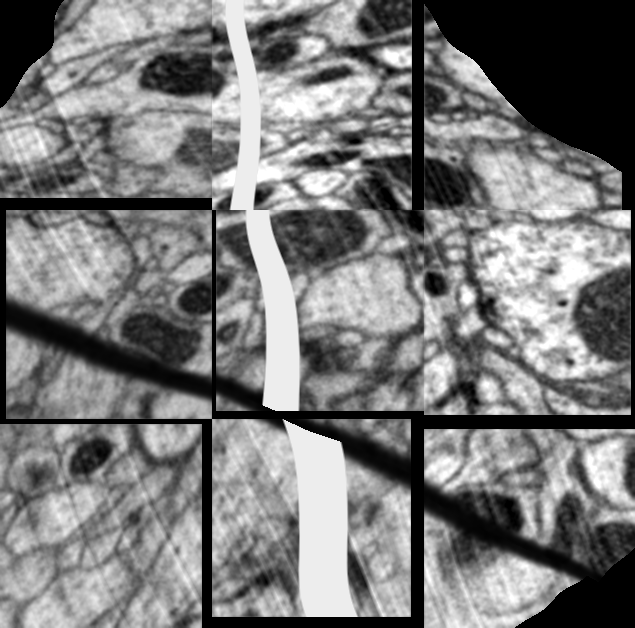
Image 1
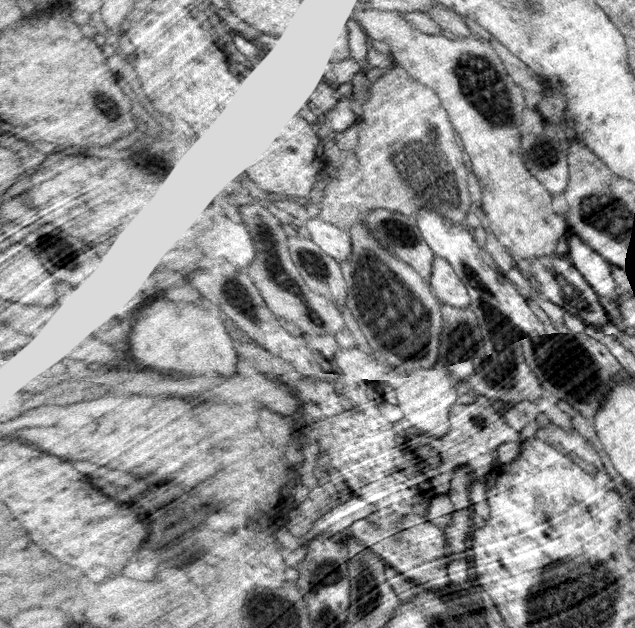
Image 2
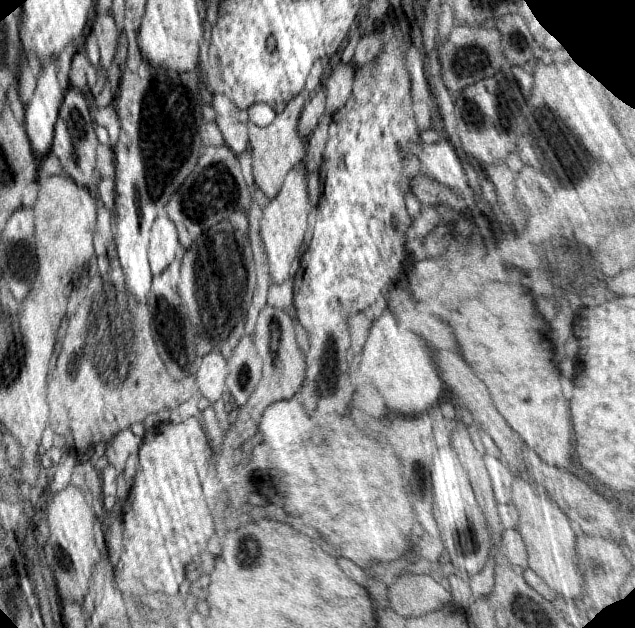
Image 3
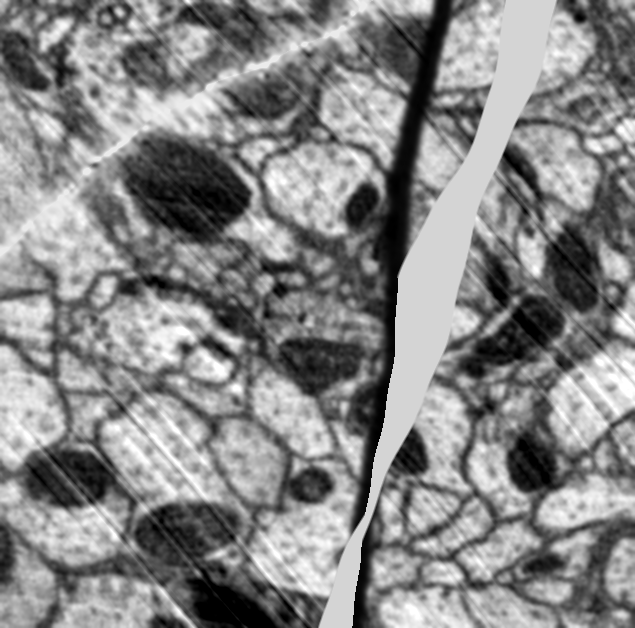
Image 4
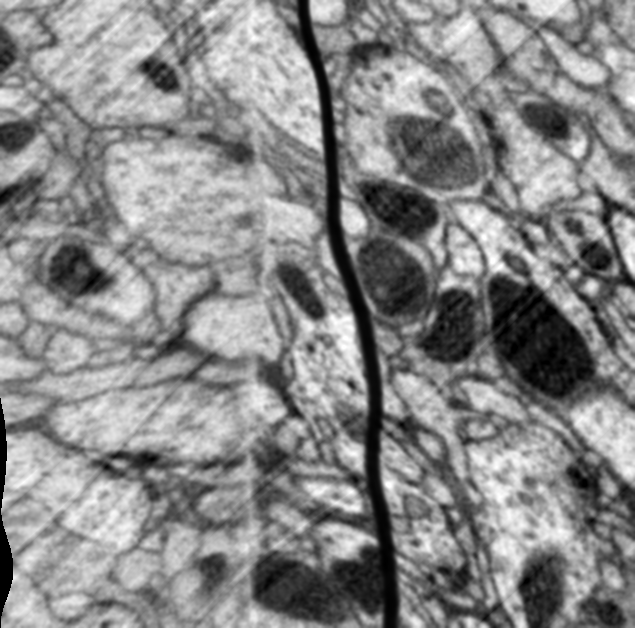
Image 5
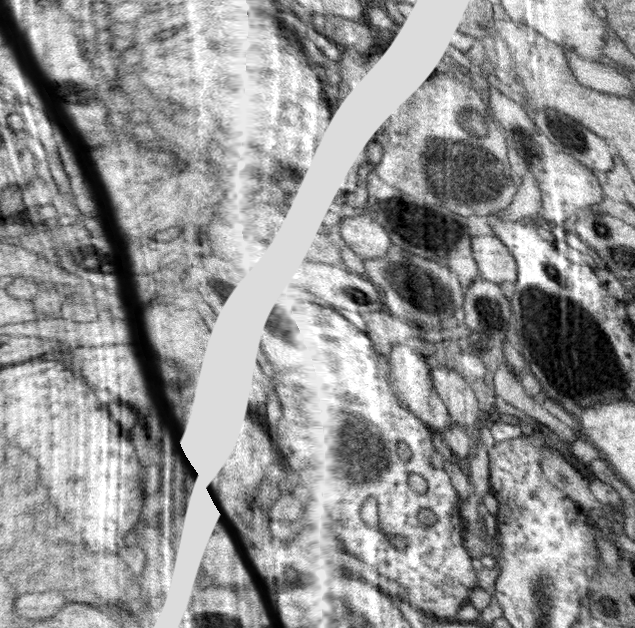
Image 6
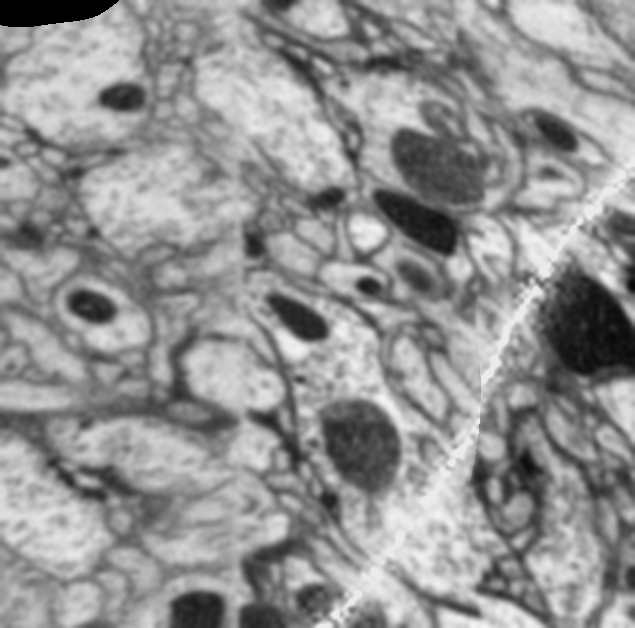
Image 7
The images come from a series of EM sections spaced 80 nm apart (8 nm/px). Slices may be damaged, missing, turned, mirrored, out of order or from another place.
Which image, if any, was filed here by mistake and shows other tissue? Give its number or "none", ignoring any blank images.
4

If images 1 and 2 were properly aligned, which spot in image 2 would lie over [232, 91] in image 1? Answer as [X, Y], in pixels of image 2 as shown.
[504, 144]

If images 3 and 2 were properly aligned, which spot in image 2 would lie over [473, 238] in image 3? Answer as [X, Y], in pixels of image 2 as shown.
[267, 495]

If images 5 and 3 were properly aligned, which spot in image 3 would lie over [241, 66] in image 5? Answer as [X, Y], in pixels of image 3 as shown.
[181, 524]

